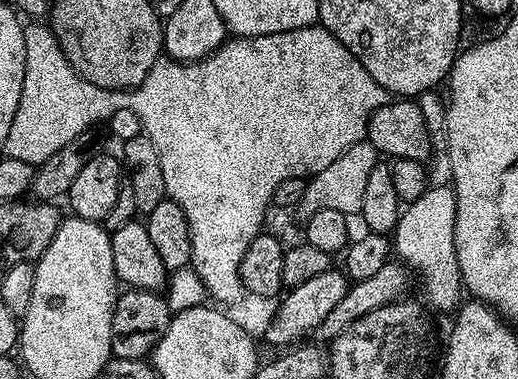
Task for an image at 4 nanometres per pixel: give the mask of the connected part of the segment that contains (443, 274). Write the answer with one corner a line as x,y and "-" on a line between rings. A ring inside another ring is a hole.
431,185
417,201
406,204
399,212
393,232
393,251
412,272
419,274
419,283
427,294
426,302
439,311
454,312
465,295
455,248
457,197
454,186

